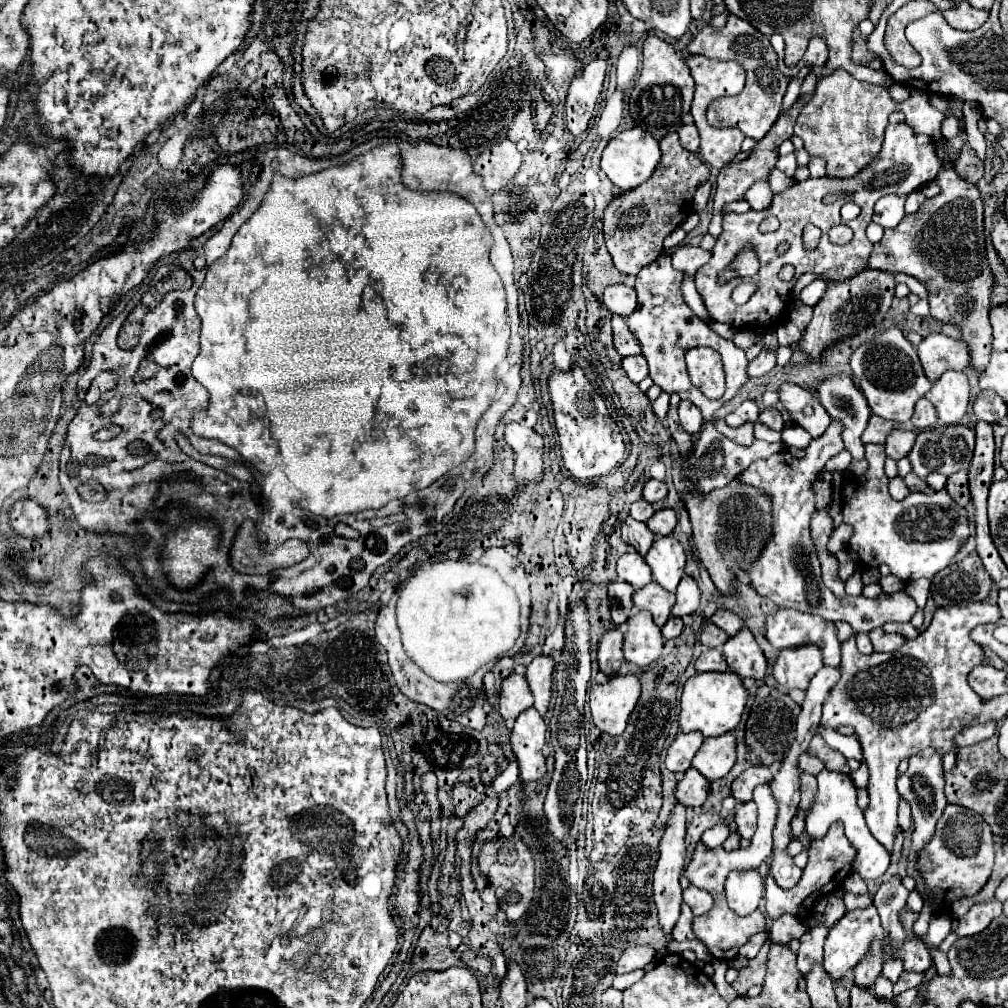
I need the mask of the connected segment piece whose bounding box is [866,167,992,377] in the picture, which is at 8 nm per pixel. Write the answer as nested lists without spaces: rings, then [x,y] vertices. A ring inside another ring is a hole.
[[[940,169],[936,183],[942,187],[942,191],[926,199],[920,209],[914,215],[904,215],[904,219],[892,227],[884,229],[884,237],[874,243],[874,249],[868,257],[866,267],[878,269],[878,271],[890,271],[890,273],[906,273],[922,281],[928,289],[928,301],[930,301],[930,317],[950,323],[962,331],[962,339],[970,345],[970,363],[980,377],[986,369],[986,363],[990,361],[990,347],[992,347],[992,325],[990,325],[990,289],[992,289],[992,275],[986,261],[984,251],[984,229],[982,229],[982,199],[974,185],[962,181],[956,177],[954,169]]]

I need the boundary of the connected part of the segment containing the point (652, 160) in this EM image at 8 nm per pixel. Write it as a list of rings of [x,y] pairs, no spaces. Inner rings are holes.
[[[634,127],[610,139],[610,143],[602,153],[602,171],[620,191],[628,191],[634,189],[636,185],[642,185],[646,179],[650,179],[658,161],[660,161],[660,143],[646,129]]]

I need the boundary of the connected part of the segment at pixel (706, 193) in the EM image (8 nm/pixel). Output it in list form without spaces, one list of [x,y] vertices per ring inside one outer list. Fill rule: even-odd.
[[[704,183],[696,189],[696,195],[694,195],[694,211],[700,213],[706,209],[708,205],[708,199],[710,199],[710,191],[712,191],[712,185],[710,183]]]

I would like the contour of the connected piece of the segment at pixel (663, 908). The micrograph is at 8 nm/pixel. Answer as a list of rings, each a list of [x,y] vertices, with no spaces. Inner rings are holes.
[[[674,803],[670,815],[668,815],[668,823],[666,823],[666,831],[660,839],[660,859],[658,865],[654,869],[654,903],[658,907],[658,917],[660,917],[660,925],[664,929],[664,933],[670,933],[678,921],[680,915],[680,905],[682,905],[682,887],[680,887],[680,875],[684,871],[684,859],[686,859],[686,807],[682,803]]]

